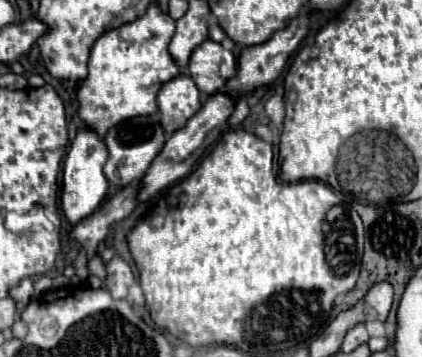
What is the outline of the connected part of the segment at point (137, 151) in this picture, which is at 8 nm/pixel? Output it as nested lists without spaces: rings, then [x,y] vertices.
[[[146,115],[146,117],[134,117],[134,119],[128,119],[128,121],[114,125],[106,133],[104,141],[106,141],[106,147],[110,151],[110,157],[104,165],[104,175],[116,187],[126,187],[126,185],[140,181],[144,177],[144,173],[148,171],[154,157],[162,151],[166,137],[164,137],[162,125],[158,121],[158,115]]]

